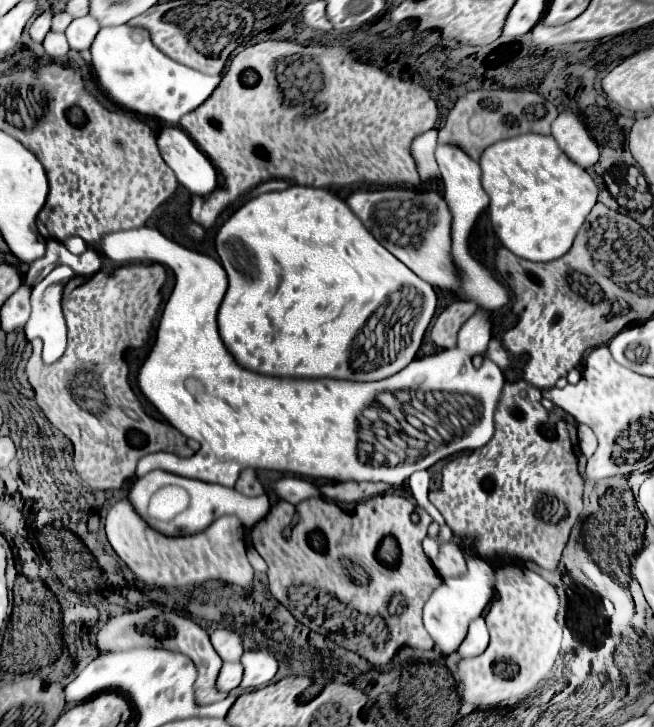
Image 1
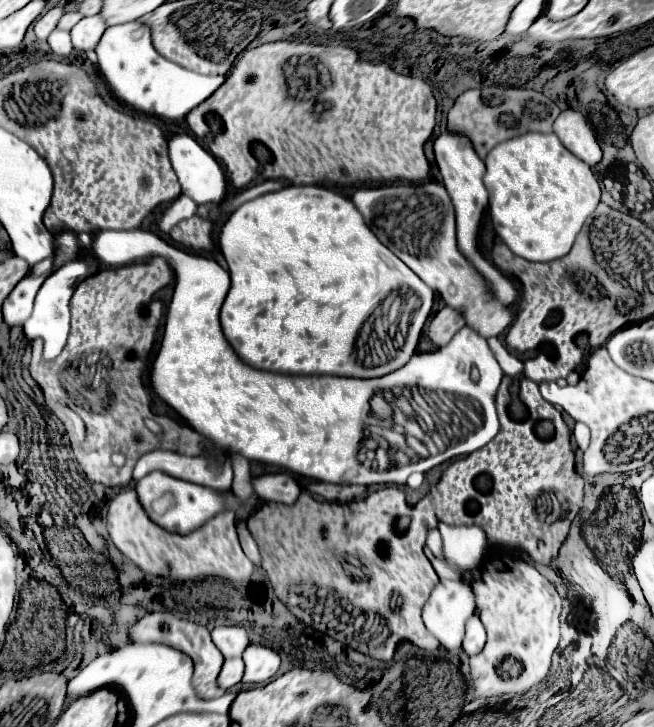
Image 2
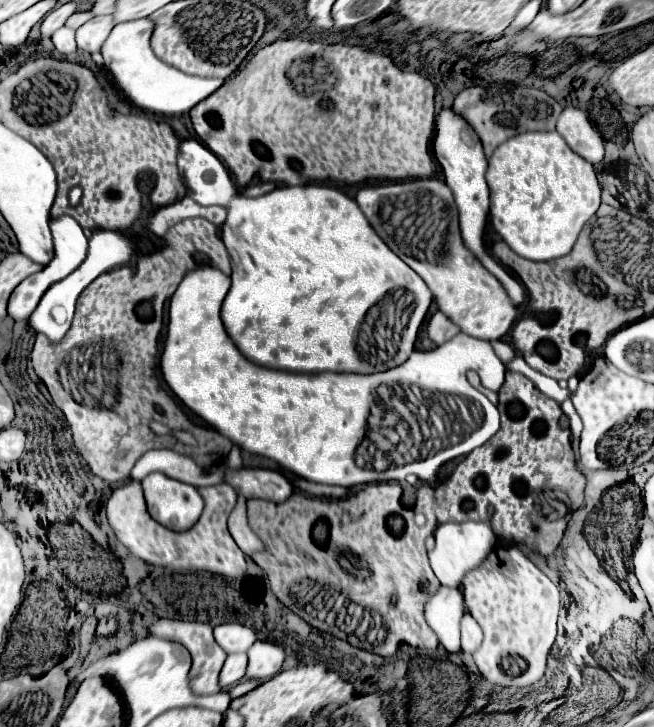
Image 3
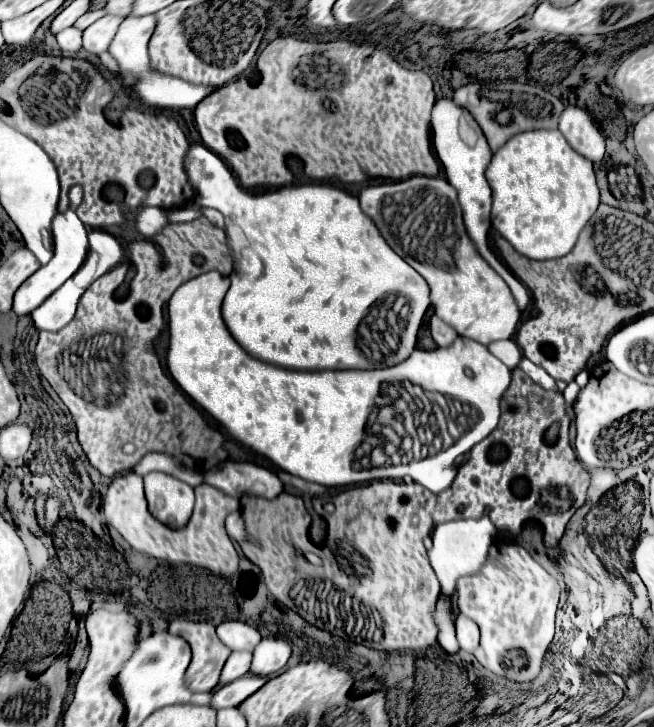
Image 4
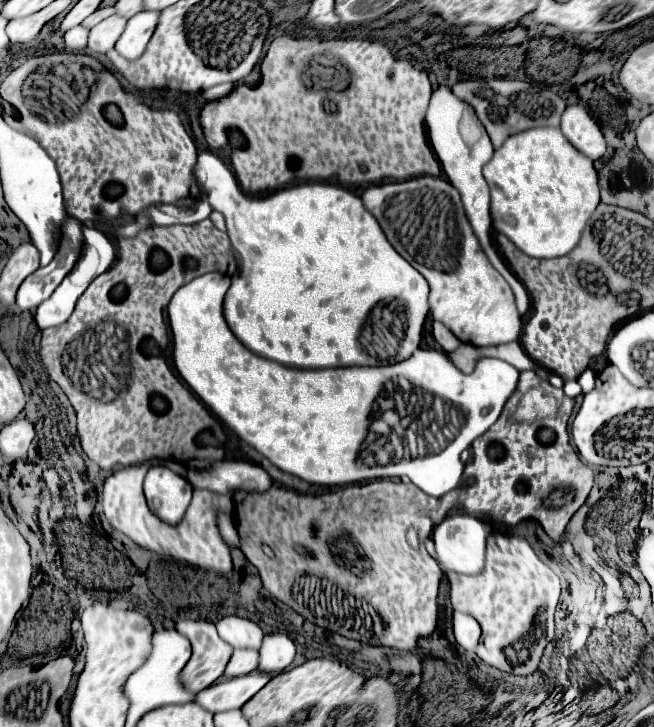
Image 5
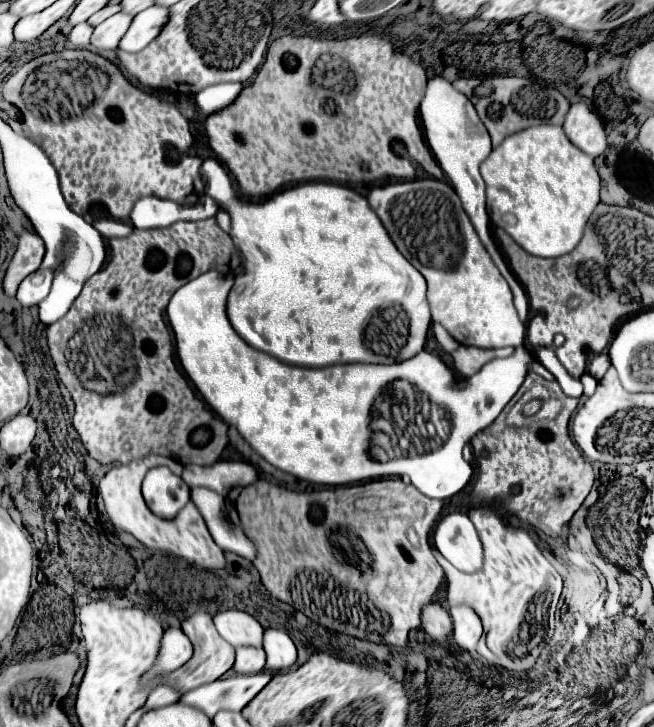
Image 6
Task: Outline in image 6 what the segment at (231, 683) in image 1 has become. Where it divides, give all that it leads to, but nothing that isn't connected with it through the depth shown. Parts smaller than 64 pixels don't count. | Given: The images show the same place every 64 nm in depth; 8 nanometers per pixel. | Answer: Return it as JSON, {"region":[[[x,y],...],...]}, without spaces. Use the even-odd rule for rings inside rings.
{"region":[[[236,648],[236,662],[234,662],[234,672],[238,674],[256,674],[262,672],[266,666],[266,656],[264,648]]]}

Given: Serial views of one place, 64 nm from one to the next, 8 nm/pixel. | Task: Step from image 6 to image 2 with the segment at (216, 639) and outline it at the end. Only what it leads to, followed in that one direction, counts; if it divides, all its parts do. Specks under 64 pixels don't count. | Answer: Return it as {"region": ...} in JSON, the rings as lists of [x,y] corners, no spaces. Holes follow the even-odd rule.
{"region":[[[152,612],[148,616],[144,616],[132,630],[130,630],[130,636],[132,638],[140,638],[142,642],[160,642],[160,644],[170,644],[174,648],[180,648],[182,652],[186,652],[192,661],[194,662],[193,677],[198,679],[196,684],[196,694],[200,698],[216,698],[216,696],[222,696],[224,690],[218,688],[216,684],[216,678],[218,678],[218,672],[222,668],[222,662],[224,662],[224,656],[222,652],[212,644],[210,640],[210,630],[202,624],[196,624],[196,622],[188,622],[188,620],[180,620],[168,612]]]}

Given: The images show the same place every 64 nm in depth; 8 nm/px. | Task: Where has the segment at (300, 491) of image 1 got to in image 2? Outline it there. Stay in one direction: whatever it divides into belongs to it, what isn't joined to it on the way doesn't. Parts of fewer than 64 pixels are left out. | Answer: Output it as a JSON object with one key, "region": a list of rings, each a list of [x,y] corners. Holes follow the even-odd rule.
{"region":[[[270,473],[264,476],[254,476],[252,480],[254,494],[260,500],[280,502],[280,504],[294,504],[300,496],[300,484],[288,473]]]}

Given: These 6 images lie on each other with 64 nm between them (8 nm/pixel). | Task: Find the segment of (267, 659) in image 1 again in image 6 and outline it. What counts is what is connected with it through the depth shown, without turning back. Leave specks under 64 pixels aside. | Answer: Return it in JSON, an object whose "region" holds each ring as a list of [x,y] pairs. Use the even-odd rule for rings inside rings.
{"region":[[[268,628],[264,632],[264,650],[266,650],[266,668],[268,670],[286,670],[296,662],[296,646],[292,642],[292,638],[284,632],[284,630],[276,630],[276,628]]]}

